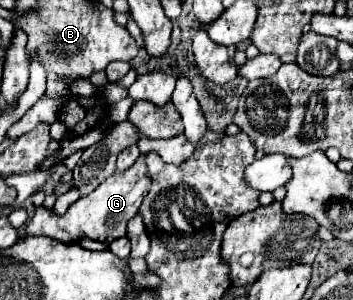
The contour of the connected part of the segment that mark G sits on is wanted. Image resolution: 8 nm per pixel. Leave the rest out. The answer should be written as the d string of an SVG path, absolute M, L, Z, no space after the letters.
M140 156L138 162L134 162L134 166L130 170L126 170L124 174L114 172L92 194L78 198L62 216L56 214L54 208L46 208L42 204L44 194L36 192L32 196L36 210L34 210L34 216L24 226L24 234L26 236L48 236L48 238L54 238L54 240L66 242L66 244L78 242L80 238L86 236L86 238L110 244L114 238L126 236L126 226L138 214L138 208L140 208L142 198L148 192L148 188L150 188L150 178L146 178L144 156Z

